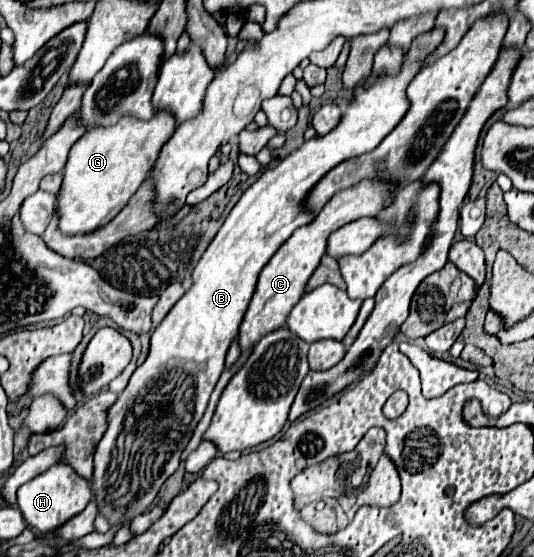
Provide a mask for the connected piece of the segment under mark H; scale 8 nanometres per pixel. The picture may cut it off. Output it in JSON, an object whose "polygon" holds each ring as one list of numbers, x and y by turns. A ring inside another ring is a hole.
{"polygon":[[58,462,46,472,42,472,40,476,36,476,34,480,26,482,18,490,18,508,30,528,38,530,40,534,48,534,48,532,56,532,70,518,80,514,90,502,90,498,92,498,90,484,84,482,68,464]]}

